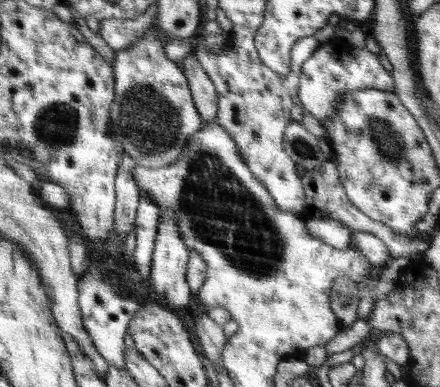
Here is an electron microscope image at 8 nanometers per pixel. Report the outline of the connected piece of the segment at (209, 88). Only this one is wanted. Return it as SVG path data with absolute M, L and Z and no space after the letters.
M191 51L181 62L184 65L183 73L189 83L191 97L202 122L213 121L217 118L218 98L214 83L203 71L194 52Z

